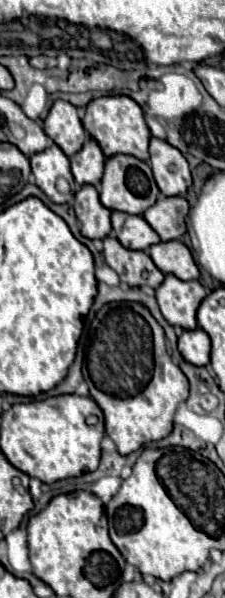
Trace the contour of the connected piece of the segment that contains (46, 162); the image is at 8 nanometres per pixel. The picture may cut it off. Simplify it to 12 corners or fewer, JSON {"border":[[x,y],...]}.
{"border":[[57,145],[31,155],[35,185],[53,203],[69,203],[73,193],[59,193],[59,177],[75,183],[69,157]]}

